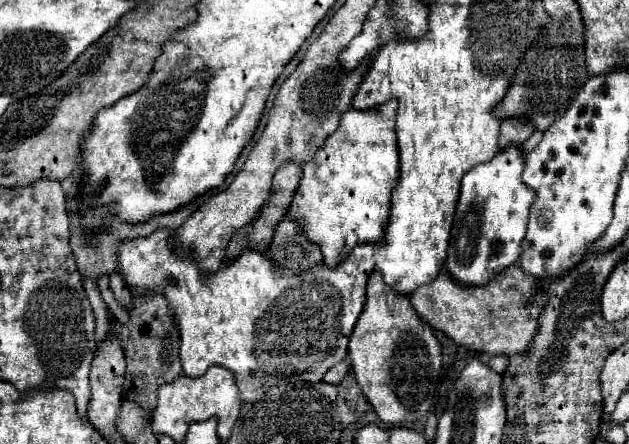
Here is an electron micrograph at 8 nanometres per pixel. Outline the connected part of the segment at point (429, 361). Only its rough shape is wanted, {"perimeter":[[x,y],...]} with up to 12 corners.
{"perimeter":[[376,270],[348,356],[382,422],[430,410],[440,342]]}

